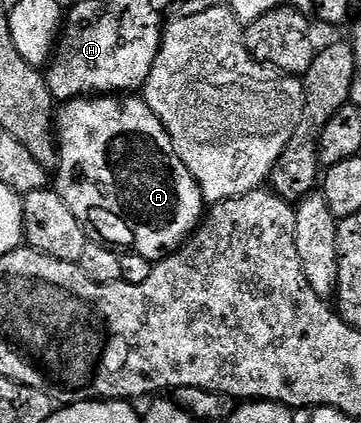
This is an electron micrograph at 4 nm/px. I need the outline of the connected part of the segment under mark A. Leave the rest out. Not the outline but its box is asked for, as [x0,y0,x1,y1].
[54,96,206,264]

